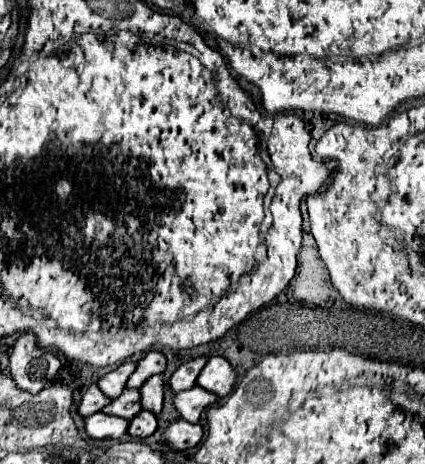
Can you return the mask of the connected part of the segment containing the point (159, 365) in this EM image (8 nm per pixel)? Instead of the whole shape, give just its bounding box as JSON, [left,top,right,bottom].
[126,349,166,389]

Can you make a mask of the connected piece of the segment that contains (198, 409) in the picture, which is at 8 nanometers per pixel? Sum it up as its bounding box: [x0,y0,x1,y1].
[172,387,218,423]

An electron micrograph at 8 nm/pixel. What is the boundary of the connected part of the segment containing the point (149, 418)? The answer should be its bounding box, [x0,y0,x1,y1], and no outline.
[128,411,156,437]

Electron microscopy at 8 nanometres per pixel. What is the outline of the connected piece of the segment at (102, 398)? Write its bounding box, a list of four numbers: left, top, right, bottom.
[78,385,110,417]

